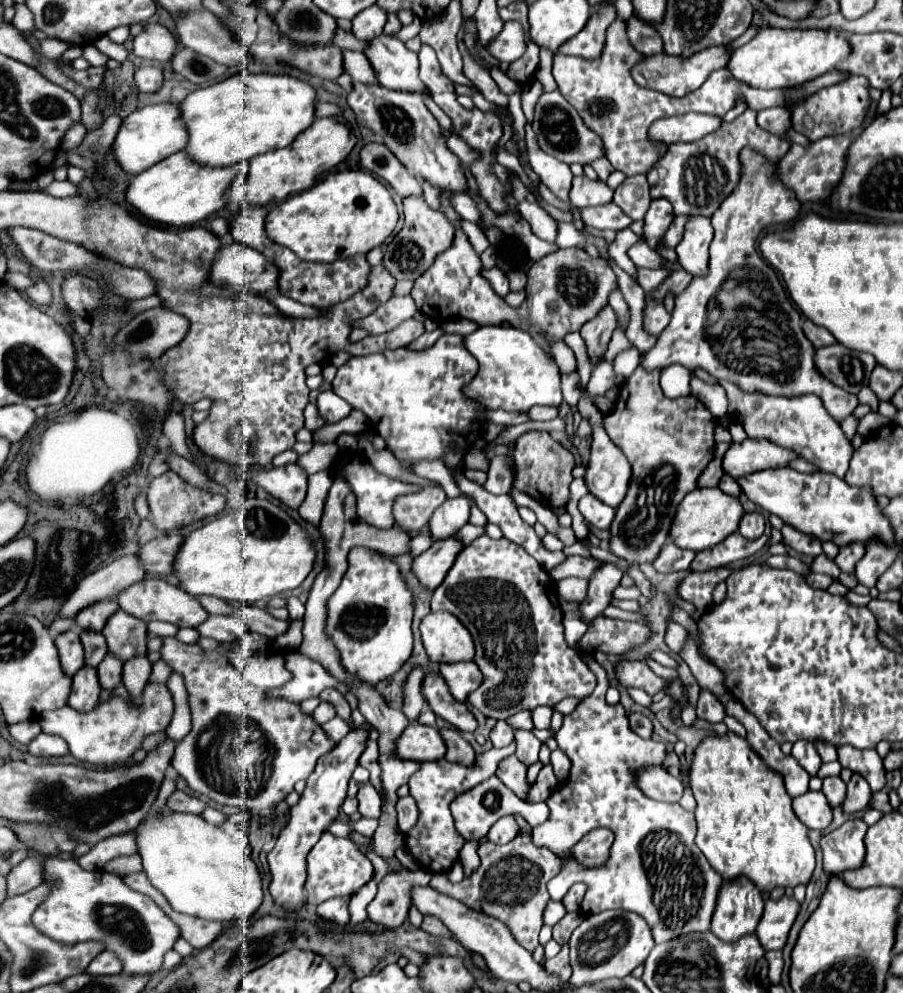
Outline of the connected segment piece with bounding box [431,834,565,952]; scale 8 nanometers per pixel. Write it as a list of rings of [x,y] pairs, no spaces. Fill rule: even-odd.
[[[519,834],[515,840],[511,840],[505,846],[497,846],[493,842],[485,842],[479,846],[479,858],[481,866],[473,872],[471,878],[451,884],[445,874],[433,874],[431,886],[437,888],[441,894],[447,894],[451,898],[461,900],[465,906],[473,910],[483,910],[487,916],[493,916],[511,928],[513,938],[525,946],[525,950],[533,952],[539,942],[539,930],[541,930],[541,912],[545,904],[549,902],[547,882],[557,876],[563,868],[563,858],[553,854],[549,848],[537,848],[531,842],[529,834]]]

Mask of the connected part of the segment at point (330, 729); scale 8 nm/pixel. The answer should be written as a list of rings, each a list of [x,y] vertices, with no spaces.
[[[333,718],[333,720],[329,720],[329,722],[325,722],[323,724],[323,730],[325,730],[325,734],[337,744],[339,740],[343,740],[345,736],[347,736],[347,732],[349,732],[349,726],[347,726],[347,722],[345,720],[341,720],[341,718]]]

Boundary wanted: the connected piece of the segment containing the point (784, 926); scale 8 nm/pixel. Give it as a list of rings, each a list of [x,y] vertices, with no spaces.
[[[787,894],[779,900],[767,898],[765,912],[757,924],[757,938],[765,950],[781,950],[785,946],[799,908],[801,904]]]

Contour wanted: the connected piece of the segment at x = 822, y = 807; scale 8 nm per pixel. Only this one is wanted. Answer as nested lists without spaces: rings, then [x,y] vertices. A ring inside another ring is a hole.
[[[805,792],[793,798],[793,810],[797,818],[811,830],[825,830],[833,820],[833,808],[827,804],[821,792]]]

